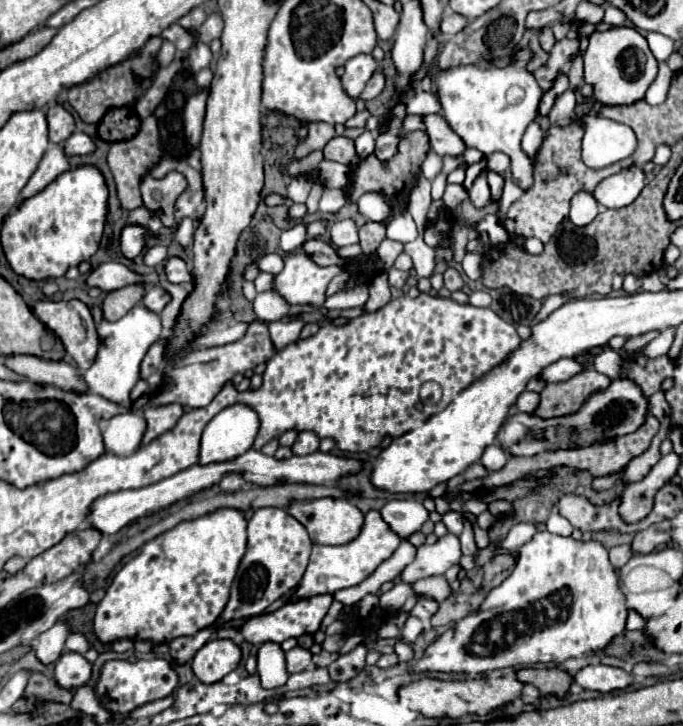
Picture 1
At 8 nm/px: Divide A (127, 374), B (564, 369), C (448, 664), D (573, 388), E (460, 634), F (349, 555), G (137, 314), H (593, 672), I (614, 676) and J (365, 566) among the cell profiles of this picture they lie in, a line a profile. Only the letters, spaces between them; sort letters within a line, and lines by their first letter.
A G
B
C E
D
F J
H I

